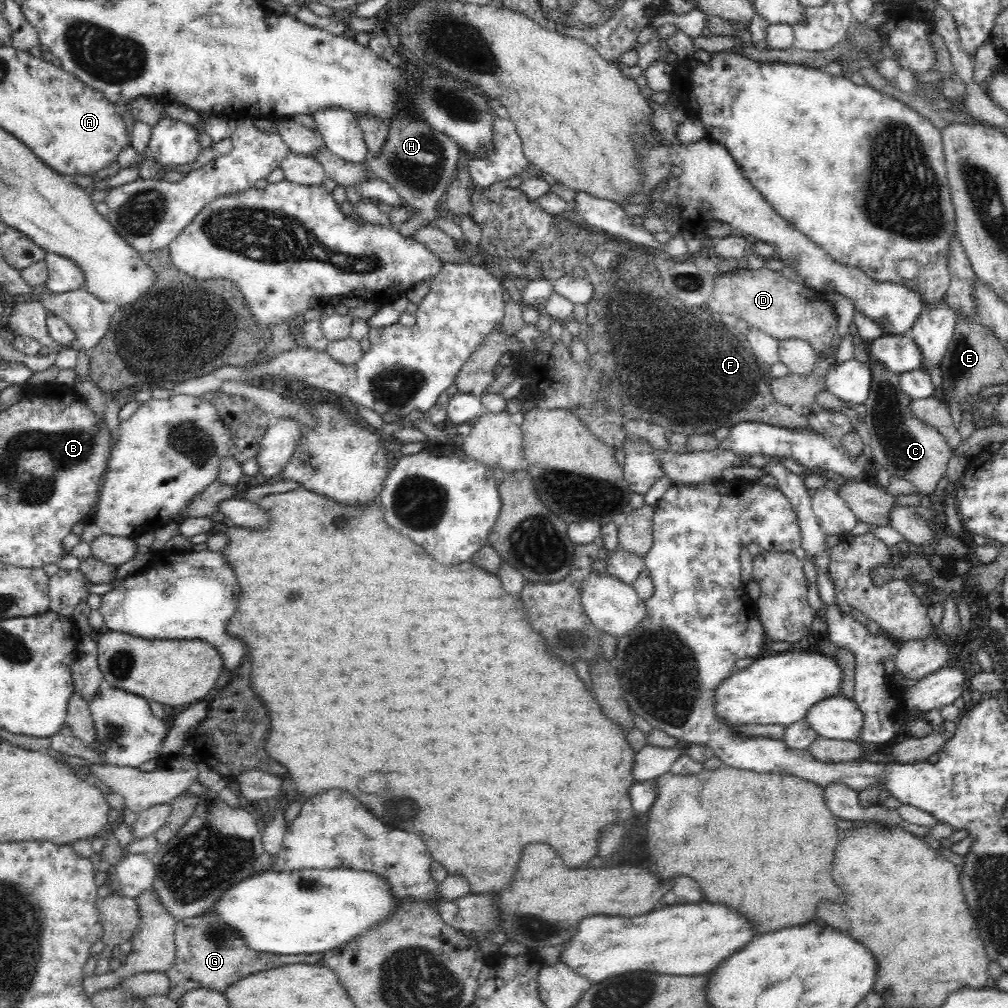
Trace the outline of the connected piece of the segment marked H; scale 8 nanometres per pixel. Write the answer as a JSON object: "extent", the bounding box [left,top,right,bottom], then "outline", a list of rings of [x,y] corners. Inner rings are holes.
{"extent":[310,119,461,238],"outline":[[[399,119],[388,125],[389,134],[386,144],[382,146],[382,154],[378,158],[366,158],[362,164],[352,164],[342,158],[338,158],[325,144],[319,146],[310,153],[330,180],[334,180],[340,186],[356,186],[362,179],[368,177],[380,177],[401,196],[403,204],[409,209],[421,210],[419,217],[410,218],[406,224],[399,226],[397,231],[402,238],[411,238],[420,226],[429,220],[437,218],[435,208],[443,202],[443,197],[451,184],[452,174],[456,173],[458,161],[461,159],[460,148],[447,136],[434,132],[426,127],[420,120]]]}

